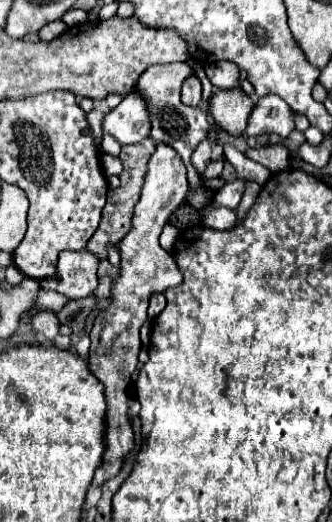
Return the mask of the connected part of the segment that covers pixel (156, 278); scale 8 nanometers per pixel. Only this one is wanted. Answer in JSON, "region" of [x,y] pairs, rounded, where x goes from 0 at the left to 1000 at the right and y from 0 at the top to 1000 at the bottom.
{"region":[[[476,276],[470,291],[446,310],[446,330],[434,337],[428,375],[404,398],[398,437],[361,460],[361,525],[337,548],[337,571],[325,590],[313,590],[271,632],[271,678],[265,697],[277,716],[313,732],[319,762],[325,762],[325,793],[319,793],[319,870],[307,877],[307,893],[289,900],[283,927],[301,931],[325,916],[349,916],[367,900],[373,874],[404,858],[404,824],[386,801],[386,736],[416,697],[422,674],[422,628],[446,613],[446,575],[464,559],[494,559],[500,552],[536,548],[548,540],[548,525],[518,494],[482,467],[482,444],[506,425],[512,410],[554,387],[566,368],[560,345],[560,314],[536,303],[530,287],[512,287],[500,276]]]}

